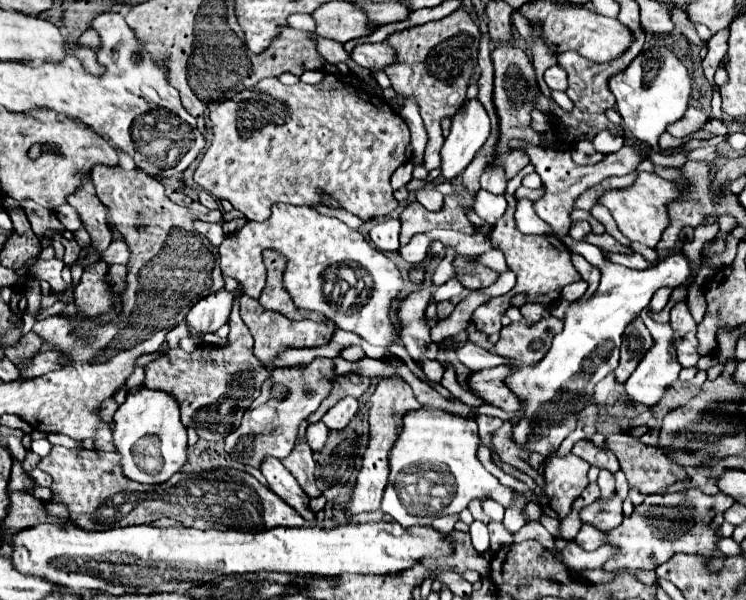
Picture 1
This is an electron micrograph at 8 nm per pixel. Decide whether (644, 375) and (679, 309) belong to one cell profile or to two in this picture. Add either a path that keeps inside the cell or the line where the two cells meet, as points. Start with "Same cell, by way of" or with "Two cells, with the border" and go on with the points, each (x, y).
Two cells, with the border (669, 323), (672, 325), (673, 328), (673, 345), (676, 349), (676, 358), (679, 362), (679, 365), (682, 365), (682, 367)

